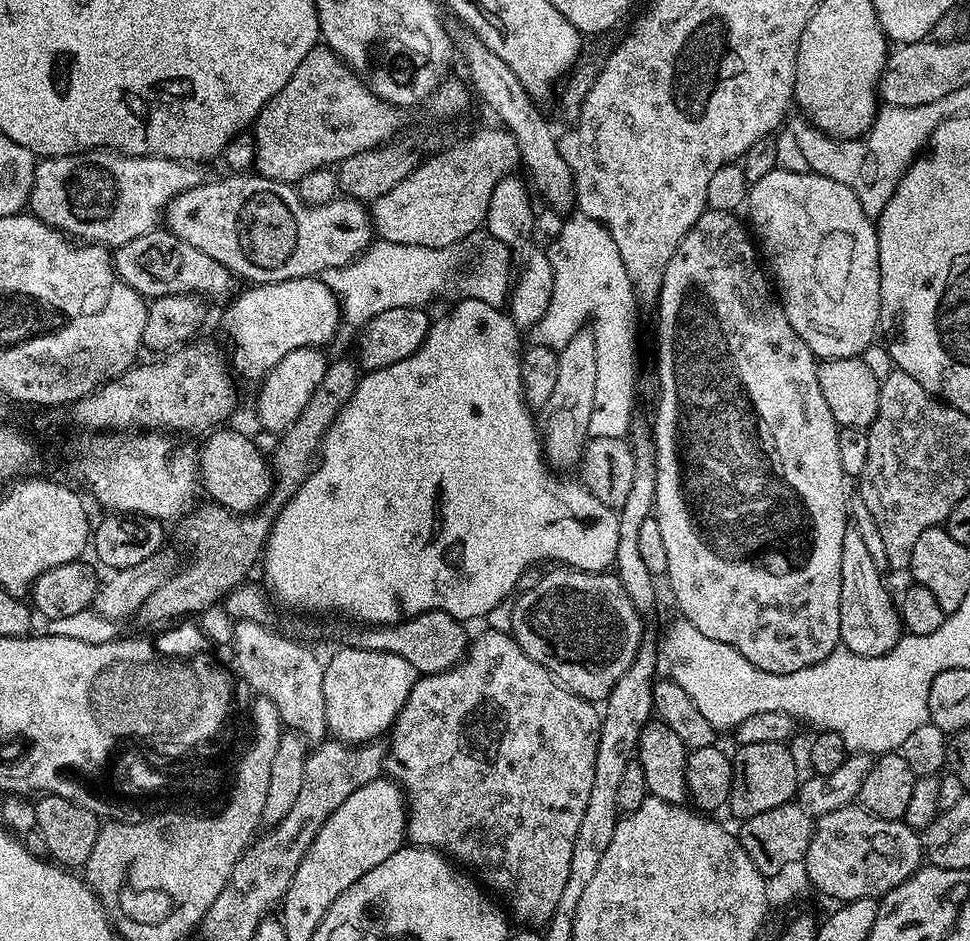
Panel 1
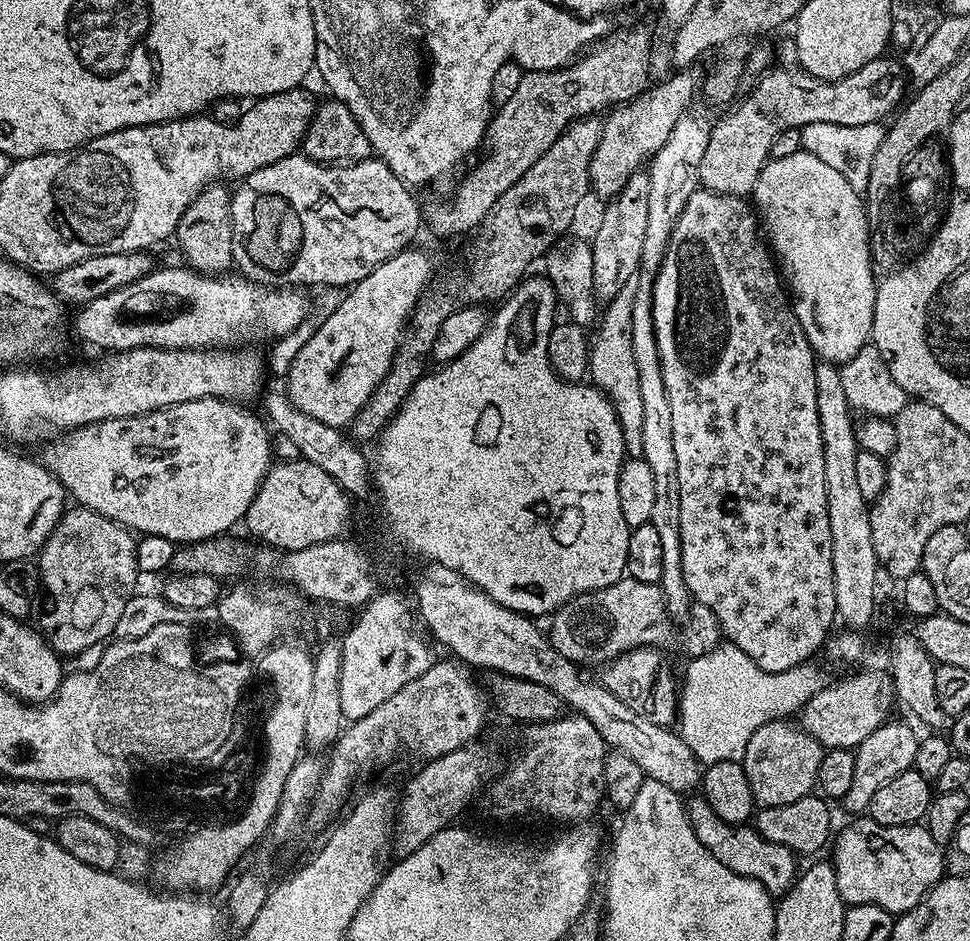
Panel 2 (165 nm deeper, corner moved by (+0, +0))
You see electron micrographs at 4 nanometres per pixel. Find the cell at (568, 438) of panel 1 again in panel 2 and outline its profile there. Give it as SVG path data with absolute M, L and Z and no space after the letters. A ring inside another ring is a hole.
M647 171L635 172L617 196L607 201L600 225L590 236L593 252L593 294L600 302L618 296L631 275L639 273L642 258L642 237L646 234L646 214L650 211L650 182Z

